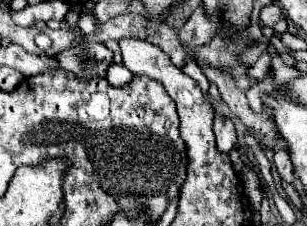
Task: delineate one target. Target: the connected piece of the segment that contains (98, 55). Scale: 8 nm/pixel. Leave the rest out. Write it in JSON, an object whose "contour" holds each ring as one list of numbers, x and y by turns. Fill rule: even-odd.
{"contour":[[65,22,73,32,73,42,67,50,57,52,53,60,57,62,59,70,75,74,79,80,87,78,105,78,107,66,113,62,113,52,103,44,87,42,81,38,81,30,77,22]]}

